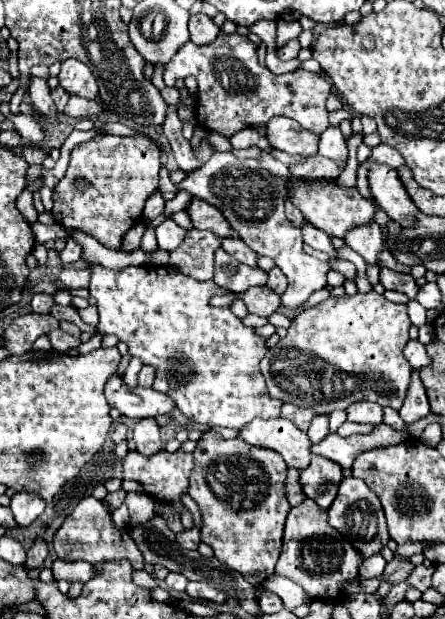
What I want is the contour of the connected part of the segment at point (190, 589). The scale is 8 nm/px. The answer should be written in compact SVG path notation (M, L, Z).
M190 581L188 583L186 593L192 599L204 599L204 601L212 601L212 603L224 603L228 599L226 593L214 589L212 585L208 585L208 583L196 583L196 581Z

